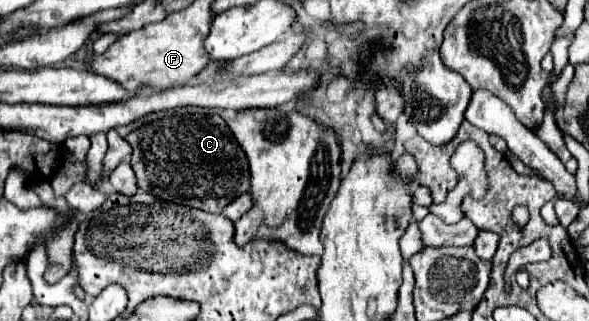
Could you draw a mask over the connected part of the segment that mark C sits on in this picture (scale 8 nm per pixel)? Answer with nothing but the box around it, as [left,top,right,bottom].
[126,113,248,213]

